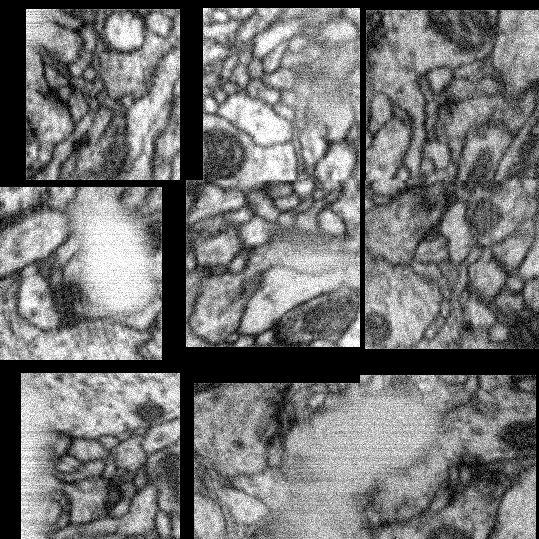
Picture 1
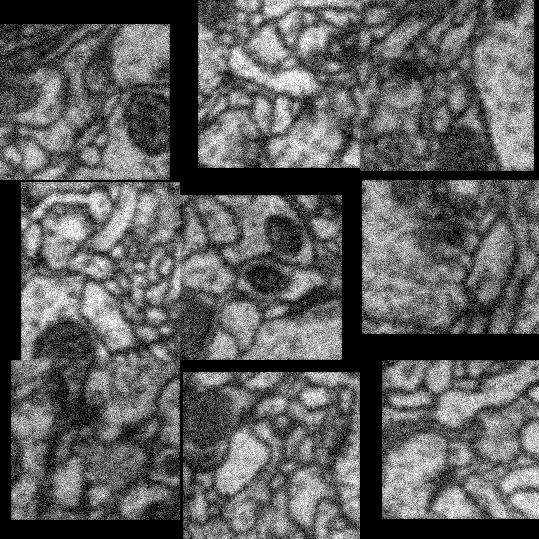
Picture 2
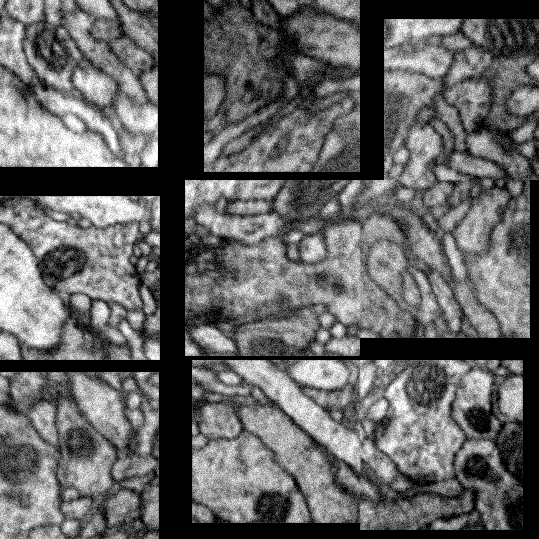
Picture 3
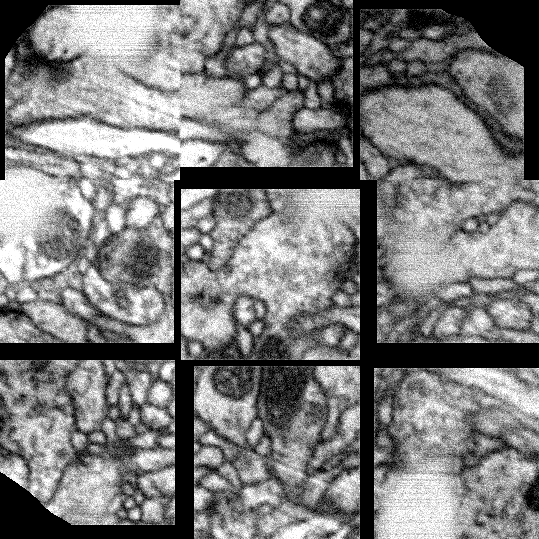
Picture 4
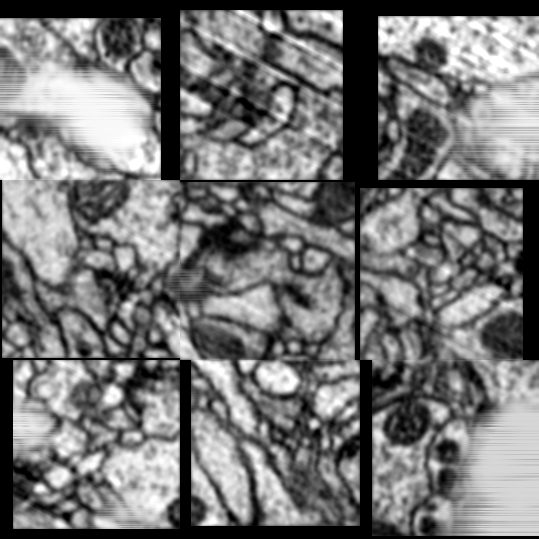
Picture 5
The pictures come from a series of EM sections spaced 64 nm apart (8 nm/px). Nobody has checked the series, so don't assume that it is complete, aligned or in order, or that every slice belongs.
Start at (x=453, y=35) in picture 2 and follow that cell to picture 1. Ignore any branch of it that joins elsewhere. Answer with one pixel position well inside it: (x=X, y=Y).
(x=128, y=454)

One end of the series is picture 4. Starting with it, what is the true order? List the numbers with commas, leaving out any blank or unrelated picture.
4, 3, 5, 1, 2

